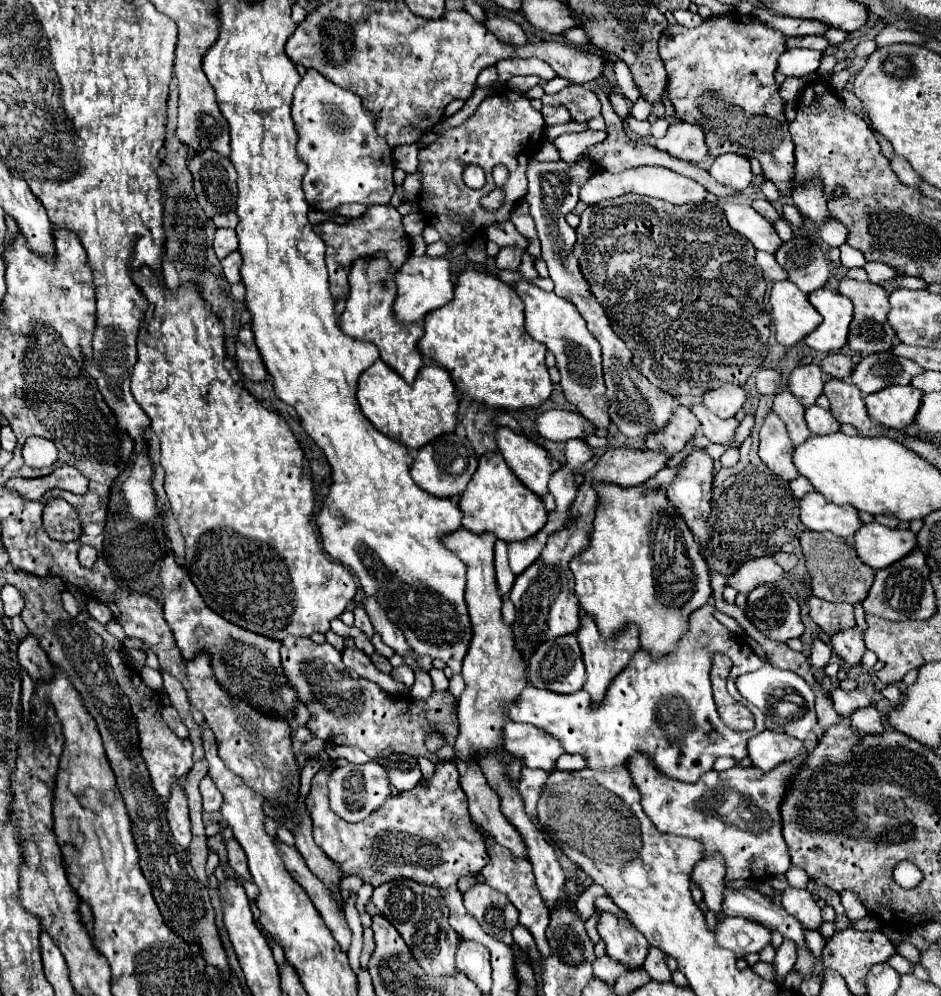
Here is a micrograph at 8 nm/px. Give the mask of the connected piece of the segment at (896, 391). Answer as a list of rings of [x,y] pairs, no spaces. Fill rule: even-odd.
[[[888,386],[866,396],[866,408],[872,420],[902,430],[914,422],[922,392],[912,386]]]

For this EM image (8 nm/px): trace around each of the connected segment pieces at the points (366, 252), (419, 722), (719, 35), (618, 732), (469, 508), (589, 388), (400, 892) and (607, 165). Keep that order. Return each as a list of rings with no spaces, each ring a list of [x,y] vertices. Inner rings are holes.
[[[390,204],[368,208],[364,216],[360,216],[344,226],[338,226],[332,222],[318,224],[316,232],[326,242],[326,266],[330,272],[330,290],[336,300],[342,294],[348,294],[348,274],[350,274],[350,266],[352,266],[354,258],[372,256],[372,252],[382,250],[382,252],[388,252],[388,260],[392,260],[396,266],[402,266],[410,254],[410,238],[402,230],[402,216]]]
[[[288,636],[282,642],[280,654],[284,672],[288,672],[300,700],[312,714],[308,728],[316,738],[338,746],[356,746],[364,750],[372,760],[376,756],[386,756],[386,752],[424,756],[430,762],[452,758],[458,728],[444,716],[444,692],[432,692],[432,696],[424,702],[416,702],[412,698],[394,700],[374,682],[348,674],[348,668],[342,662],[342,652],[332,648],[328,642],[316,644],[310,638]],[[342,696],[358,696],[354,700],[352,712],[342,712]],[[430,732],[438,732],[444,736],[444,746],[436,752],[430,752],[426,748],[426,738]]]
[[[738,12],[710,16],[694,28],[676,24],[666,28],[660,38],[660,56],[668,72],[666,96],[674,104],[678,118],[702,126],[710,156],[718,158],[726,152],[734,152],[738,156],[756,158],[762,164],[764,178],[772,180],[784,196],[792,192],[794,144],[788,132],[788,120],[784,118],[784,102],[778,96],[780,86],[774,82],[774,72],[778,68],[778,58],[786,50],[784,32],[760,22],[756,16],[742,16]]]
[[[710,604],[692,612],[690,630],[680,638],[680,648],[672,652],[672,656],[652,660],[644,650],[638,650],[630,664],[616,676],[612,688],[608,688],[608,696],[604,696],[600,708],[590,708],[590,700],[584,690],[560,696],[528,684],[516,700],[504,704],[508,718],[514,722],[534,724],[536,728],[552,734],[566,754],[584,756],[588,768],[626,768],[630,758],[636,752],[642,752],[660,774],[680,782],[698,782],[702,774],[712,770],[716,758],[744,758],[748,754],[746,742],[766,730],[764,714],[754,706],[748,710],[754,714],[756,726],[748,732],[730,730],[716,712],[710,684],[710,654],[722,652],[730,656],[732,670],[728,676],[728,690],[740,702],[744,702],[744,698],[736,690],[734,678],[764,666],[766,660],[756,656],[752,648],[744,648],[744,640],[736,634],[732,636],[732,632],[724,628],[712,612],[714,606]]]
[[[488,452],[480,458],[478,470],[474,472],[468,488],[458,500],[464,514],[462,526],[474,534],[492,532],[504,542],[532,538],[548,520],[548,512],[540,496],[528,490],[508,468],[500,452]]]
[[[516,282],[516,294],[524,302],[526,314],[526,330],[528,334],[542,342],[556,356],[556,366],[560,370],[560,384],[564,388],[564,396],[572,402],[580,414],[590,420],[596,428],[608,428],[608,400],[604,400],[604,380],[602,380],[602,356],[598,340],[588,332],[582,316],[576,312],[576,306],[568,300],[556,296],[554,292],[546,292],[530,282]]]
[[[392,880],[374,888],[372,902],[382,912],[382,916],[398,930],[412,956],[428,976],[454,976],[458,972],[454,956],[458,950],[460,934],[448,924],[448,906],[444,904],[444,898],[436,888],[412,880]]]
[[[624,130],[624,134],[620,134],[620,136],[610,136],[610,134],[608,134],[608,138],[606,138],[604,142],[590,146],[590,148],[588,148],[588,154],[596,160],[598,170],[620,172],[620,170],[628,170],[628,168],[638,168],[638,166],[654,164],[654,166],[664,166],[664,168],[670,168],[670,170],[674,170],[674,172],[678,172],[678,174],[682,174],[682,176],[688,176],[688,178],[696,180],[696,182],[698,182],[698,184],[702,184],[708,192],[716,194],[716,196],[722,196],[722,198],[736,198],[736,196],[738,196],[738,192],[736,192],[736,190],[732,190],[732,188],[724,188],[724,186],[720,186],[720,184],[712,182],[712,176],[710,176],[706,170],[702,170],[702,168],[698,168],[698,166],[694,166],[694,164],[690,164],[690,162],[680,162],[680,160],[676,160],[676,158],[668,156],[666,152],[656,150],[652,144],[648,144],[648,142],[644,142],[644,140],[638,140],[638,142],[630,140],[630,138],[626,136],[626,130]]]

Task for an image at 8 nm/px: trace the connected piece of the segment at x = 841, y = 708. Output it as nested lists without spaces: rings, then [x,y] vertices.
[[[838,687],[831,691],[831,698],[835,710],[844,719],[849,719],[858,708],[871,705],[867,695],[860,690],[844,691]]]

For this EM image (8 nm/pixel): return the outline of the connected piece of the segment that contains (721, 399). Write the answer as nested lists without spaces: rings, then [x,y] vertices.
[[[724,384],[716,390],[704,394],[704,404],[718,416],[718,418],[734,418],[738,410],[744,408],[746,392],[734,384]]]

